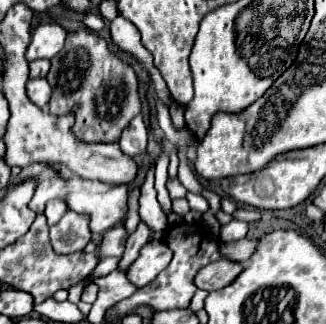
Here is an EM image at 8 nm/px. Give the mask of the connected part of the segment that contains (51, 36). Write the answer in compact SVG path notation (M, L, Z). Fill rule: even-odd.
M58 23L38 25L32 31L30 45L26 49L26 59L34 61L34 59L44 59L44 57L54 57L64 47L66 35L68 31Z

